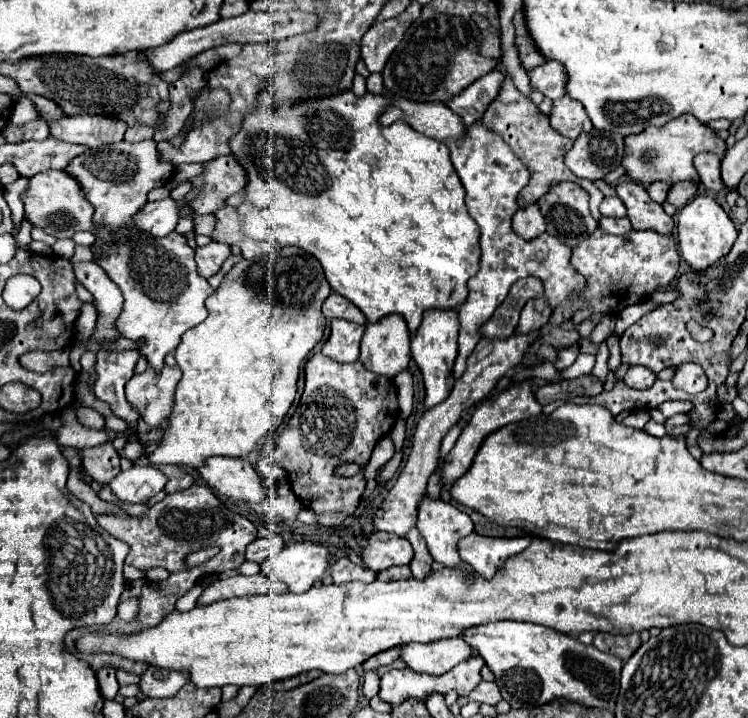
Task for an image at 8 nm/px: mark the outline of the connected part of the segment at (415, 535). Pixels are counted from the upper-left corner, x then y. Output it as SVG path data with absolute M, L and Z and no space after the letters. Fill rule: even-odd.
M412 528L406 536L408 536L408 542L410 542L412 548L414 548L414 558L412 558L412 562L410 562L412 576L420 580L420 578L424 578L424 574L430 572L432 556L430 556L430 552L428 552L428 548L426 548L424 538L420 538L420 532L418 532L416 528Z

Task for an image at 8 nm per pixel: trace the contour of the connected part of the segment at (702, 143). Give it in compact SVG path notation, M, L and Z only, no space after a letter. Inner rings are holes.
M684 114L680 118L674 118L672 122L664 124L664 126L648 126L642 134L634 134L628 136L626 140L626 150L624 150L624 158L622 158L622 166L626 168L626 174L648 186L656 180L662 180L666 184L676 184L676 182L684 182L684 180L694 180L698 182L698 174L694 170L694 156L700 152L714 152L720 158L726 152L726 142L720 140L716 136L714 130L710 130L706 124L696 122L696 118L692 118L692 114ZM676 154L684 154L682 162L676 162Z

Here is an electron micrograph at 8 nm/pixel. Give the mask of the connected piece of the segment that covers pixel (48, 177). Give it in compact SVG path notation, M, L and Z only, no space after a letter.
M44 170L32 176L26 192L22 192L20 198L24 202L24 218L32 226L42 228L46 234L52 234L54 238L72 238L78 230L96 230L92 222L94 208L84 198L84 192L78 186L76 178L66 174L66 170Z

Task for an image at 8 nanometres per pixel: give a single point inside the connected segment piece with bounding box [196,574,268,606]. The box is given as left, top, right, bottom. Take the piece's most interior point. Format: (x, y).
(225, 588)

